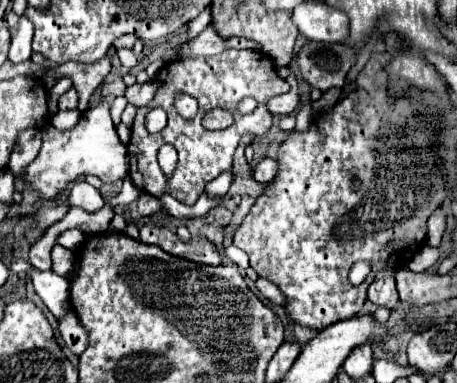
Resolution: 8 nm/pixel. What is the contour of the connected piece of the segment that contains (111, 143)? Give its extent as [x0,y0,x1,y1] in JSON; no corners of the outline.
[16,94,128,198]

